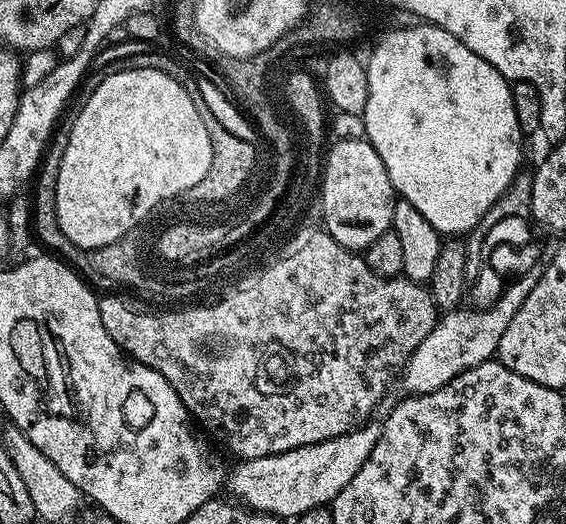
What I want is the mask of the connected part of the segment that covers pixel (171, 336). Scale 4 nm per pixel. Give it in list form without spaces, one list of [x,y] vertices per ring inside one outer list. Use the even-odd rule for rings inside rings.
[[[318,228],[315,234],[310,234],[294,251],[283,253],[277,260],[271,261],[266,271],[253,290],[240,294],[224,302],[212,310],[191,311],[189,308],[179,308],[176,311],[165,311],[160,314],[149,314],[146,310],[130,310],[130,306],[122,298],[110,294],[99,297],[100,320],[104,320],[104,328],[121,350],[135,362],[143,362],[148,368],[160,372],[168,384],[180,396],[191,419],[199,427],[203,426],[218,442],[223,442],[239,459],[272,456],[280,452],[288,452],[292,448],[304,448],[308,444],[320,444],[324,440],[332,440],[341,434],[347,434],[355,426],[363,425],[371,417],[370,414],[382,402],[386,389],[395,385],[396,379],[402,373],[402,367],[412,356],[416,348],[420,348],[420,340],[432,332],[432,328],[440,317],[440,311],[434,304],[434,297],[423,283],[414,282],[411,278],[382,278],[368,268],[365,257],[361,253],[344,248],[338,241],[327,234],[325,229]]]

